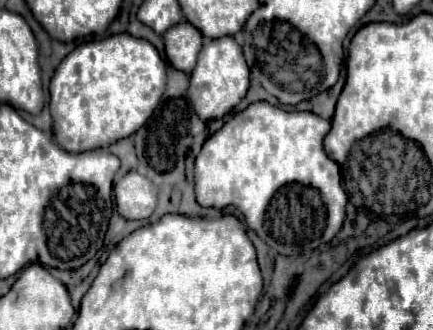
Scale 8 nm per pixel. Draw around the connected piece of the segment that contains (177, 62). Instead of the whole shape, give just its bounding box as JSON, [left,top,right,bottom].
[164,20,202,74]

